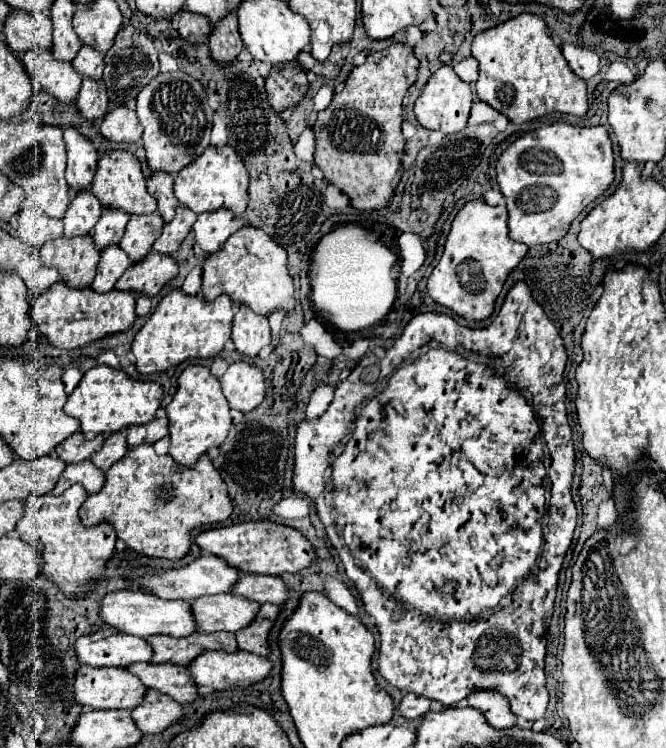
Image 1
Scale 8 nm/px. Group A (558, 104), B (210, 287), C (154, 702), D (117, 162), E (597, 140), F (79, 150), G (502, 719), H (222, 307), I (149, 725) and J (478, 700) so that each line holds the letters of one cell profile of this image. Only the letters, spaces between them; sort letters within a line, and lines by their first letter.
A
B
C I
D
E
F
G J
H

